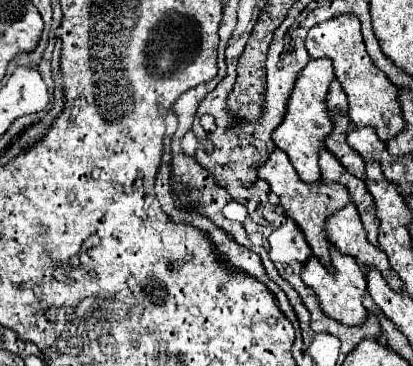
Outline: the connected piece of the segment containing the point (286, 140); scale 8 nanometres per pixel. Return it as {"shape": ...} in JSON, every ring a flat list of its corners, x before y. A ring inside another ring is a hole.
{"shape":[[310,59,296,77,282,123,272,133,272,141,276,143,276,147,290,157,294,169,306,183,314,183,320,179,318,149,324,147,324,137,332,129,328,109,326,109,326,93,332,79,334,79,334,71,328,59]]}

